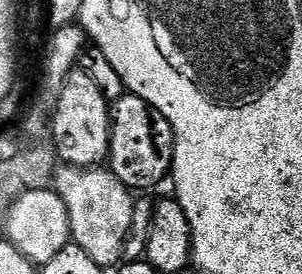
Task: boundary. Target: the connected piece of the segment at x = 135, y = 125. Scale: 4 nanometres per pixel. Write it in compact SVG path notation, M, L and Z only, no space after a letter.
M125 93L117 102L111 103L106 162L121 184L133 192L152 192L148 190L154 189L164 177L169 177L175 154L176 137L170 120L166 120L162 112L136 94Z

